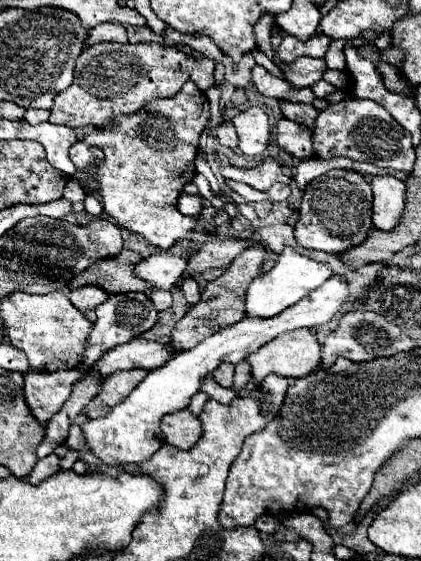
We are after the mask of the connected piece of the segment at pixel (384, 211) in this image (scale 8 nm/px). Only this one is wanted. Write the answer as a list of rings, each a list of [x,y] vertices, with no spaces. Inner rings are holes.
[[[365,175],[373,189],[373,225],[391,231],[403,213],[405,181],[393,175]]]

